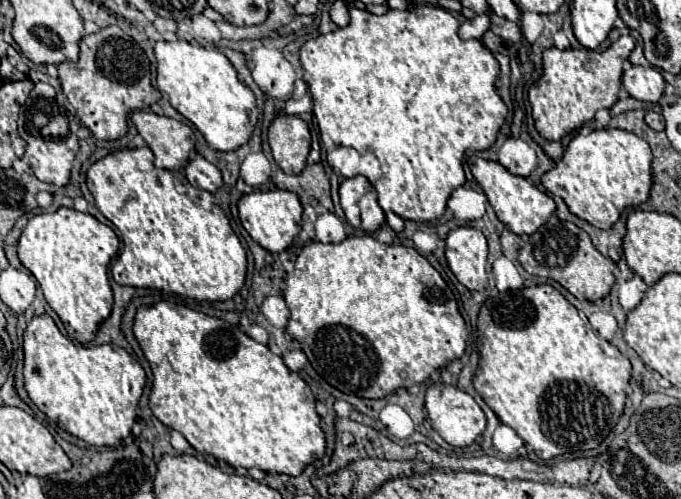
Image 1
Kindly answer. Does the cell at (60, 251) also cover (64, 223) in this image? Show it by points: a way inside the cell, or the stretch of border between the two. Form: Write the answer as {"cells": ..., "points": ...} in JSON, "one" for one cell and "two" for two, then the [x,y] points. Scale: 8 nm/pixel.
{"cells":"one","points":[[67,239]]}

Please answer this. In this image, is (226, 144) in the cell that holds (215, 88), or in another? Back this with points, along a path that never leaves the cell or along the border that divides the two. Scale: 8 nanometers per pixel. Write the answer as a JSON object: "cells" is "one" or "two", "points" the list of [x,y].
{"cells":"one","points":[[221,129]]}

